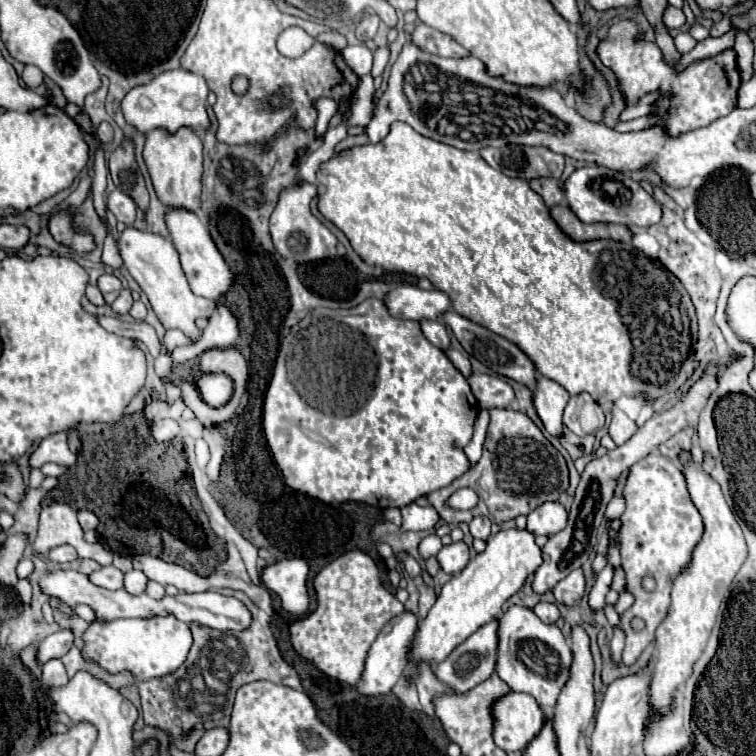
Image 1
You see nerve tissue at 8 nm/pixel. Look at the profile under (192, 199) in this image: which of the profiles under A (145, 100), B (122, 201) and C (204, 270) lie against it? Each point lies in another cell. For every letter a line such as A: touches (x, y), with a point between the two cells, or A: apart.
A: touches (173, 131)
B: apart
C: touches (182, 207)

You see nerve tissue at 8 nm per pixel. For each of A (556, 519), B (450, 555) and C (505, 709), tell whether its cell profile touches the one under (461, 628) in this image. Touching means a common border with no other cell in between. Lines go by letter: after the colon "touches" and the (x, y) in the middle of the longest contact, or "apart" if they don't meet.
A: touches (531, 531)
B: touches (463, 567)
C: apart

